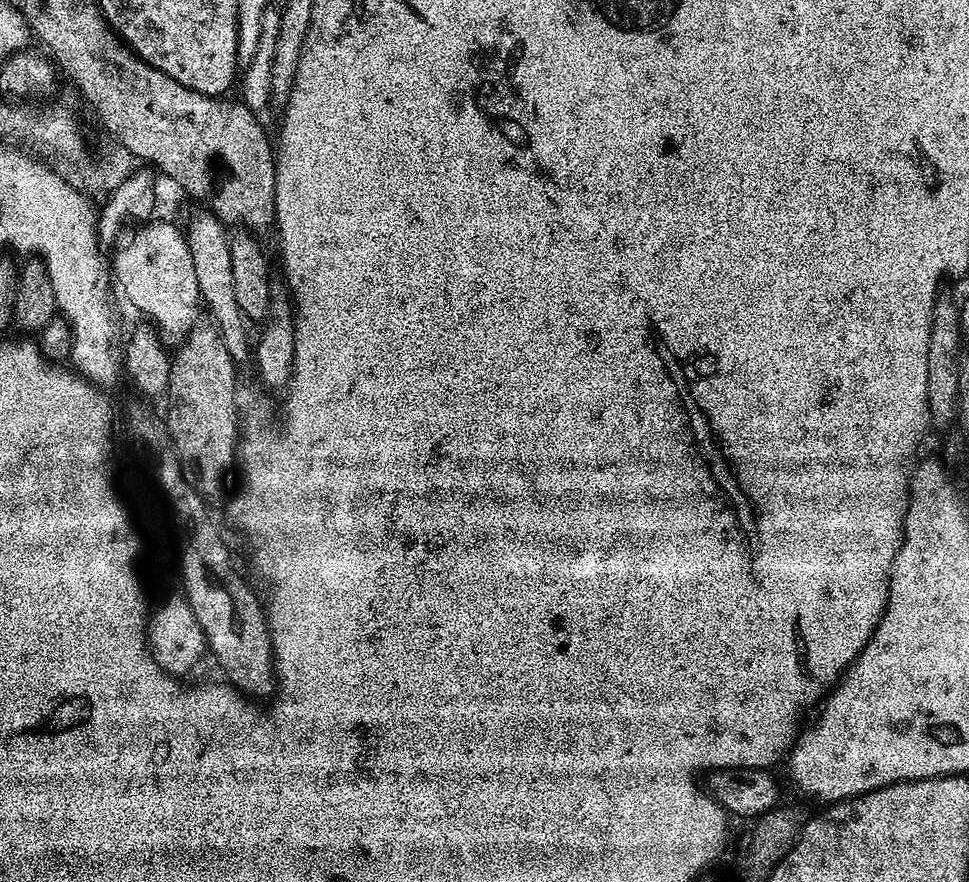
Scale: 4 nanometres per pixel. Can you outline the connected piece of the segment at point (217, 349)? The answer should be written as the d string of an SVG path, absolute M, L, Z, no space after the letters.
M195 327L180 345L180 353L175 353L170 367L167 388L168 412L165 413L166 428L172 446L183 461L192 462L199 470L197 487L205 497L219 497L222 484L228 468L235 465L238 454L238 412L236 410L236 396L238 384L236 382L236 368L234 357L224 345L224 338L215 327Z

